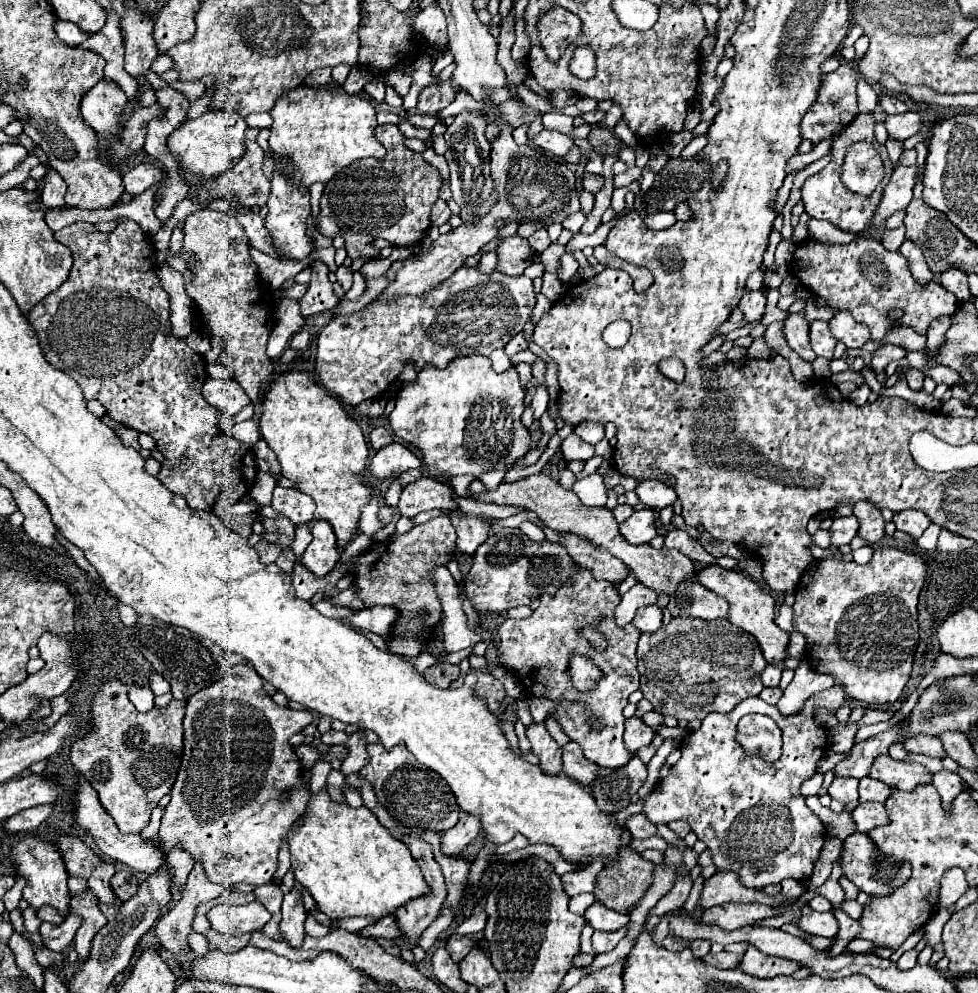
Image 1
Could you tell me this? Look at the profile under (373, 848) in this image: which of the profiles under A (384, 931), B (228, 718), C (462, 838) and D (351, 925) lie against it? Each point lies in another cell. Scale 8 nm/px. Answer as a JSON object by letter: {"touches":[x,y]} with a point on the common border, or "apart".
{"A":{"touches":[385,915]},"B":{"touches":[307,805]},"C":"apart","D":{"touches":[355,916]}}

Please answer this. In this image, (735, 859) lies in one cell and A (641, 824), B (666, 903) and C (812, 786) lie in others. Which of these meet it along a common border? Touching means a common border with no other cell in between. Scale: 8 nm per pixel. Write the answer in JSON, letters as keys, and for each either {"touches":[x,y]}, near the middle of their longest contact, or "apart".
{"A":{"touches":[649,818]},"B":"apart","C":{"touches":[801,784]}}

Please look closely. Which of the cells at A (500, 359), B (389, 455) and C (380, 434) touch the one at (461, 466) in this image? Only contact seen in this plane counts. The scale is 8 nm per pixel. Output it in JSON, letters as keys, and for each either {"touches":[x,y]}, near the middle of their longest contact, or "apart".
{"A":{"touches":[494,369]},"B":{"touches":[402,442]},"C":{"touches":[391,432]}}

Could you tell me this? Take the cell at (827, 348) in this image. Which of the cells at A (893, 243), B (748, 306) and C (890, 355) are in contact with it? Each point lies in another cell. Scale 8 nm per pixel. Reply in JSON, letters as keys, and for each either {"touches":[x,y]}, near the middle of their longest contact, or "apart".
{"A":"apart","B":"apart","C":"apart"}

